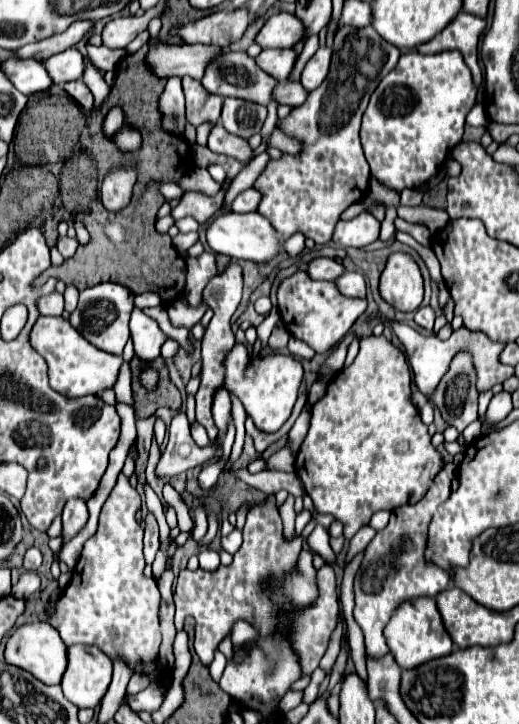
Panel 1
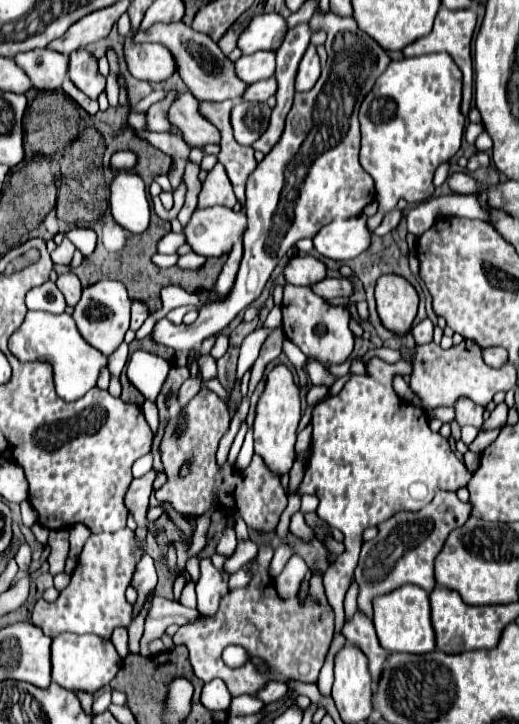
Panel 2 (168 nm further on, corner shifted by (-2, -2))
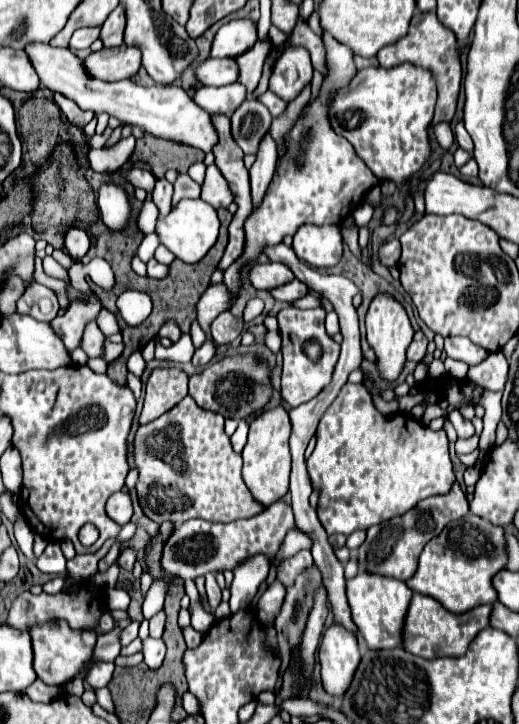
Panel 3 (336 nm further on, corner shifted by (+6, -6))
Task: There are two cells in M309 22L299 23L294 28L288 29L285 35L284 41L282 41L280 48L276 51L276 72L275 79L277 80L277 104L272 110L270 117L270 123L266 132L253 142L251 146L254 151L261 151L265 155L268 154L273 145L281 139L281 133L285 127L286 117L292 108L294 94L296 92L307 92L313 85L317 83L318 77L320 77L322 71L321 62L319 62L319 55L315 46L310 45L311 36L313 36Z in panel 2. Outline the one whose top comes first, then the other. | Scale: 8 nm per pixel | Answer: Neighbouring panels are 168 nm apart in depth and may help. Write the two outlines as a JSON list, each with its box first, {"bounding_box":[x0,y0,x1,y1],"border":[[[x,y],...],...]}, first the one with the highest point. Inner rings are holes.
[{"bounding_box":[251,22,313,155],"border":[[[309,22],[299,23],[294,28],[288,29],[288,32],[285,35],[284,41],[282,41],[280,48],[276,51],[276,72],[275,79],[277,80],[278,88],[277,88],[277,104],[272,110],[272,114],[270,117],[270,123],[266,132],[257,139],[256,142],[253,142],[251,146],[254,151],[261,151],[265,155],[268,154],[273,145],[276,144],[279,139],[281,139],[281,133],[283,133],[283,129],[285,127],[286,117],[288,116],[289,111],[292,108],[295,90],[295,79],[297,77],[297,71],[299,68],[299,63],[304,56],[307,47],[310,45],[311,36],[313,36],[311,31]]]},{"bounding_box":[295,45,323,92],"border":[[[309,45],[299,63],[297,77],[295,79],[296,92],[307,92],[317,83],[323,67],[319,59],[315,46]]]}]

